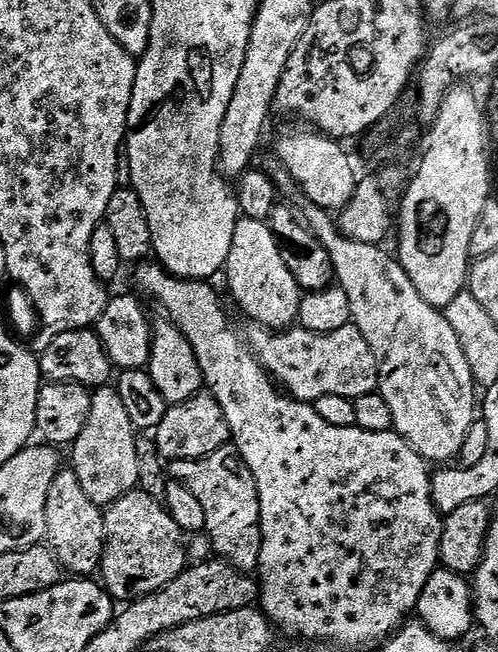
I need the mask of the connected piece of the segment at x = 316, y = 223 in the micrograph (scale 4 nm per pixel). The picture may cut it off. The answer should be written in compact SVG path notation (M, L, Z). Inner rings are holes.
M315 206L309 209L306 212L307 226L318 242L326 246L326 254L330 254L330 262L334 262L335 283L346 290L346 298L350 298L351 323L362 330L362 338L370 342L370 350L374 350L376 355L380 367L378 391L382 398L386 398L390 414L394 414L393 429L406 438L406 442L410 442L410 446L414 446L425 460L455 461L462 450L462 442L466 442L470 426L478 419L478 385L472 376L470 362L466 362L466 354L462 354L458 334L454 334L450 322L446 322L443 311L430 306L430 302L414 290L414 282L410 282L406 270L393 253L391 256L383 252L385 249L379 244L354 242L354 238L343 235L331 211Z

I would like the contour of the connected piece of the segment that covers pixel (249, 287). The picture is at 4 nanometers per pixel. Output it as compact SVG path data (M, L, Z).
M244 216L234 226L234 242L230 242L230 254L223 271L223 275L228 276L228 288L232 291L233 302L252 319L253 325L273 330L291 328L297 323L302 299L302 290L298 282L294 282L294 274L290 274L290 269L282 259L280 245L267 222Z

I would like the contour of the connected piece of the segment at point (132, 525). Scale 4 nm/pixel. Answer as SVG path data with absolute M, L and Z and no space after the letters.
M139 490L127 492L113 504L107 505L104 525L106 525L106 538L104 539L104 557L100 563L99 575L113 601L131 602L155 592L163 592L164 587L170 582L174 582L174 578L178 578L178 574L182 574L189 563L188 552L184 549L186 533L178 526L178 522L174 522L174 518L170 518L163 503L150 498L150 494Z

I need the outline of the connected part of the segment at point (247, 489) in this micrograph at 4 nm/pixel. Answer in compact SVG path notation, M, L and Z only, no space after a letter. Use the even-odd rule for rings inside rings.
M225 446L201 460L173 460L166 471L175 483L186 486L202 502L202 510L206 510L204 532L212 539L213 553L245 574L255 573L262 550L260 503L254 474L250 474L240 451Z

